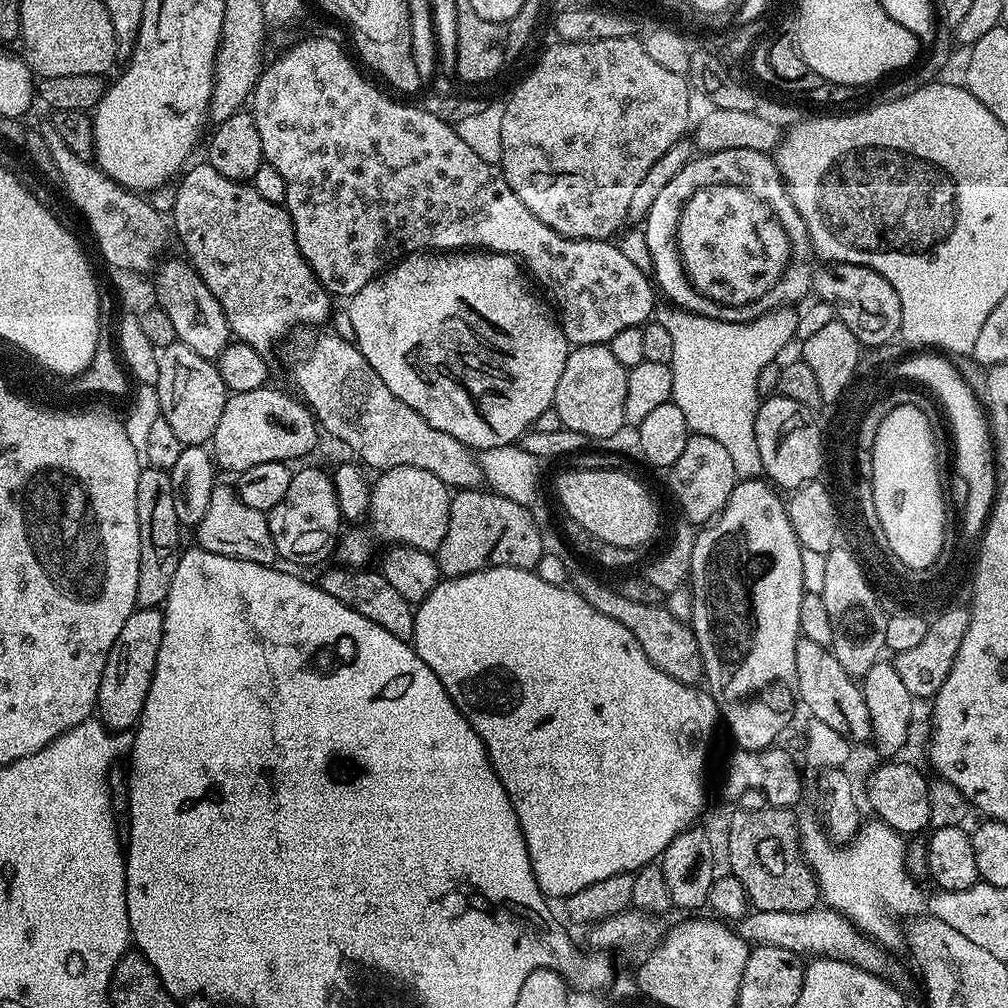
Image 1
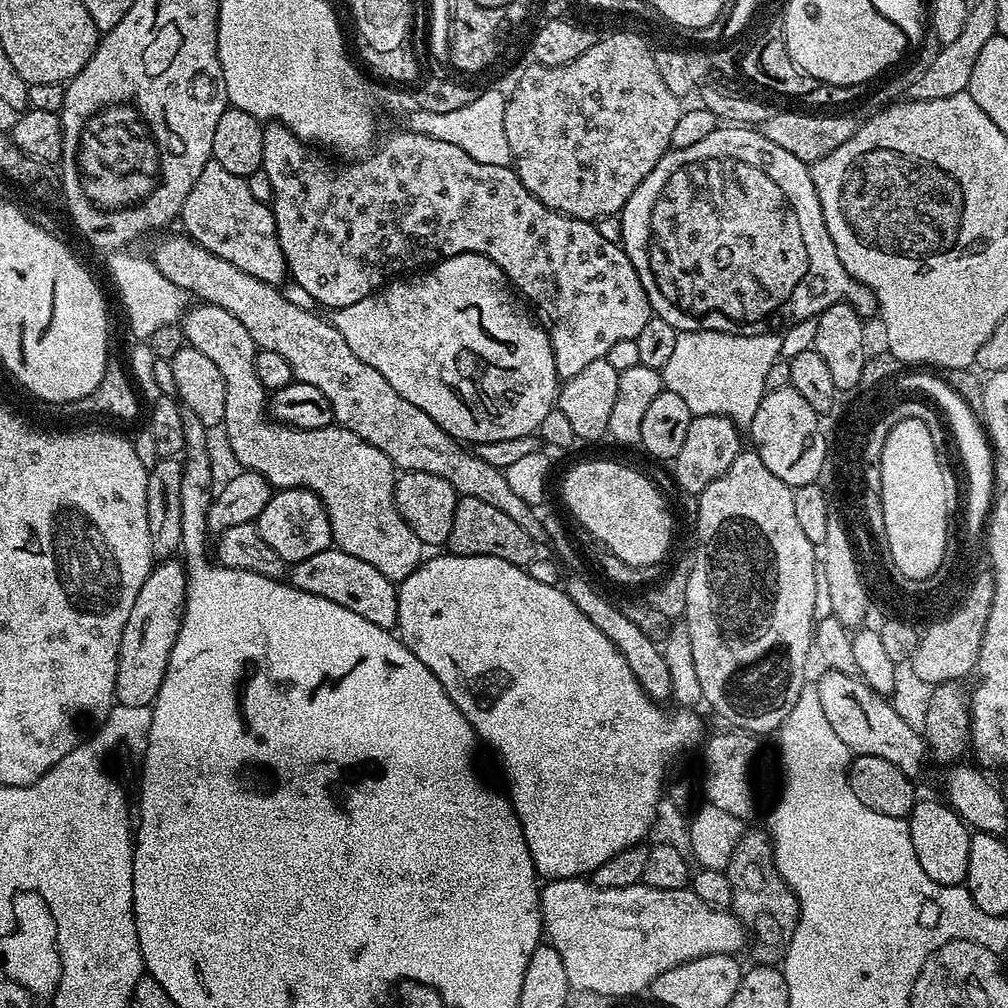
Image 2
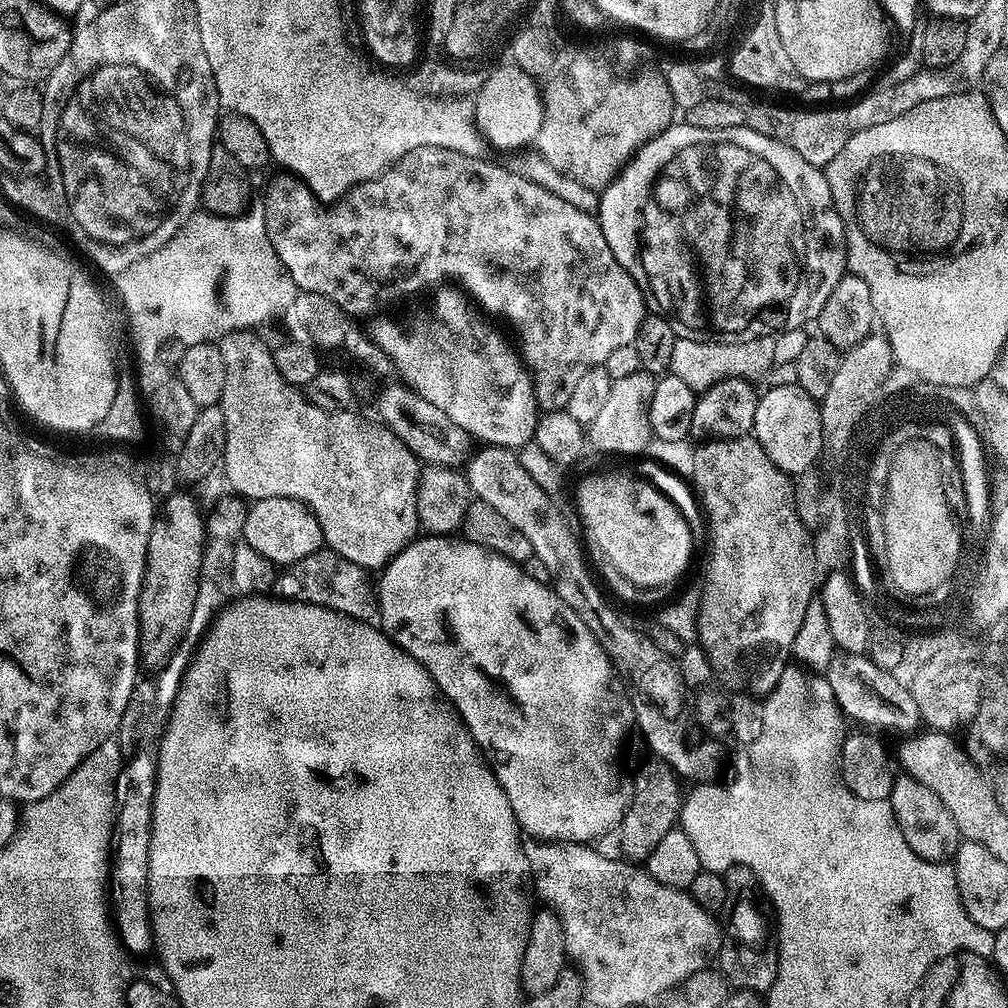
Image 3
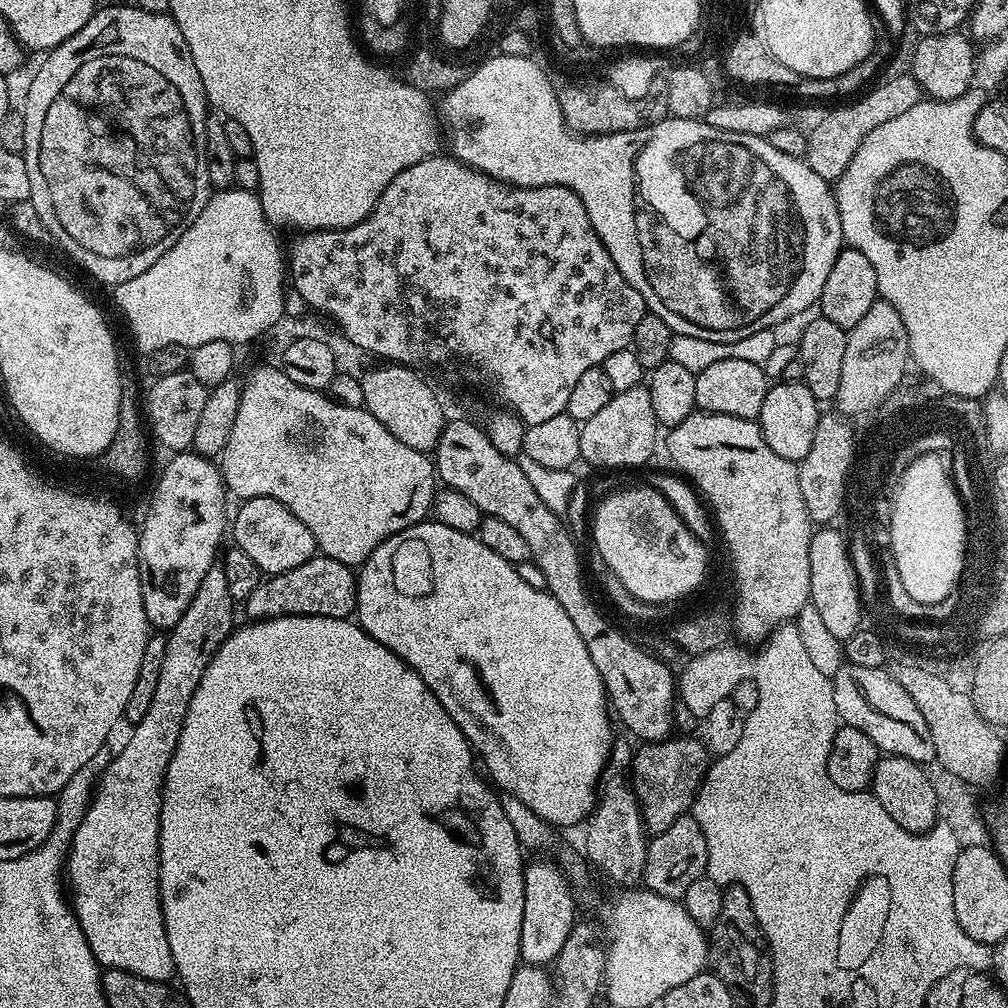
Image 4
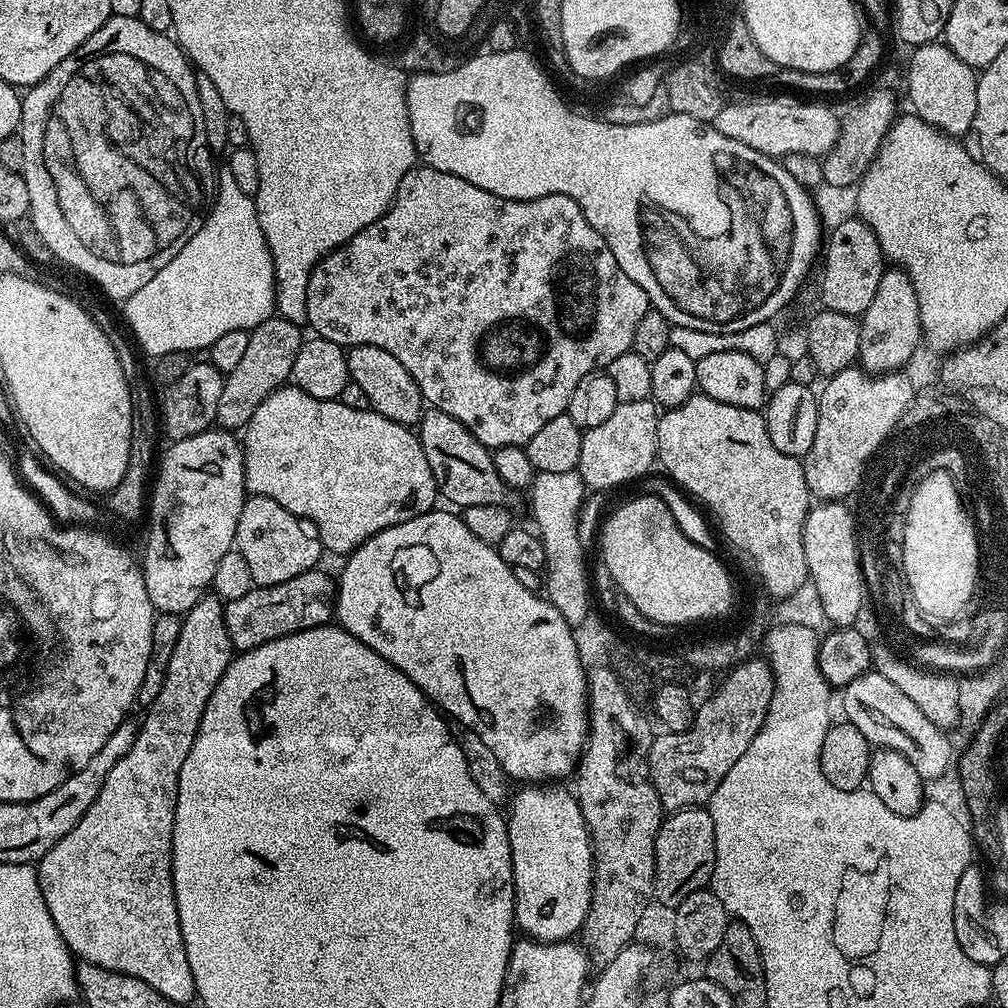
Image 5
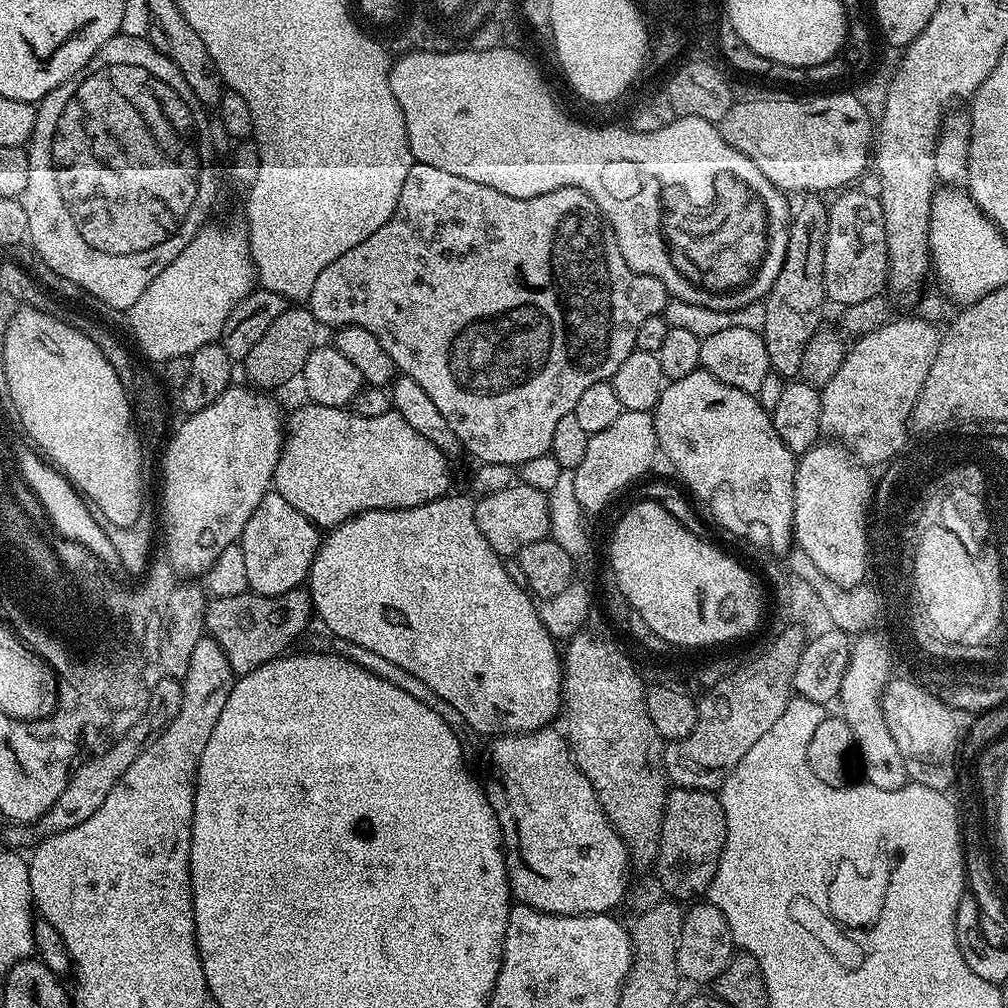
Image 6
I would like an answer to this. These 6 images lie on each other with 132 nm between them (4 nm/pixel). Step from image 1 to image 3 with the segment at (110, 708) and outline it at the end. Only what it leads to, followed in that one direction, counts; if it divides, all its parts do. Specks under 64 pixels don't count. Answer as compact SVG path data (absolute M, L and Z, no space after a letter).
M172 494L163 501L163 504L162 515L153 523L150 530L150 542L144 563L144 581L140 587L140 601L138 602L140 664L153 670L163 668L176 652L176 648L184 641L184 631L188 629L190 614L194 610L194 594L198 594L198 574L202 570L202 554L204 553L205 517L202 512L200 516L195 502L188 496Z

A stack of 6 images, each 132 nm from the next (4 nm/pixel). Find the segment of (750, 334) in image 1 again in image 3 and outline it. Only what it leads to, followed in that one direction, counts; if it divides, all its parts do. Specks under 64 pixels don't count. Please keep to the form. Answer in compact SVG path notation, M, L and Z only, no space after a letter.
M759 336L746 342L719 344L718 342L698 342L677 339L674 342L674 358L671 375L682 378L686 386L697 390L713 388L721 382L756 382L770 370L774 358L774 339Z

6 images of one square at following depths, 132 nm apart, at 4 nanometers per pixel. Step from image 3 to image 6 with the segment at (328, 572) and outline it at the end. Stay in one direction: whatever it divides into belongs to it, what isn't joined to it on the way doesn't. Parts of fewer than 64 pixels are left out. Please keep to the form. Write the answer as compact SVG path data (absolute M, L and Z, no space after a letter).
M303 587L277 596L257 596L249 590L234 594L234 598L212 598L204 611L207 635L222 646L233 673L253 672L258 666L275 660L289 651L288 648L314 620L312 595Z

